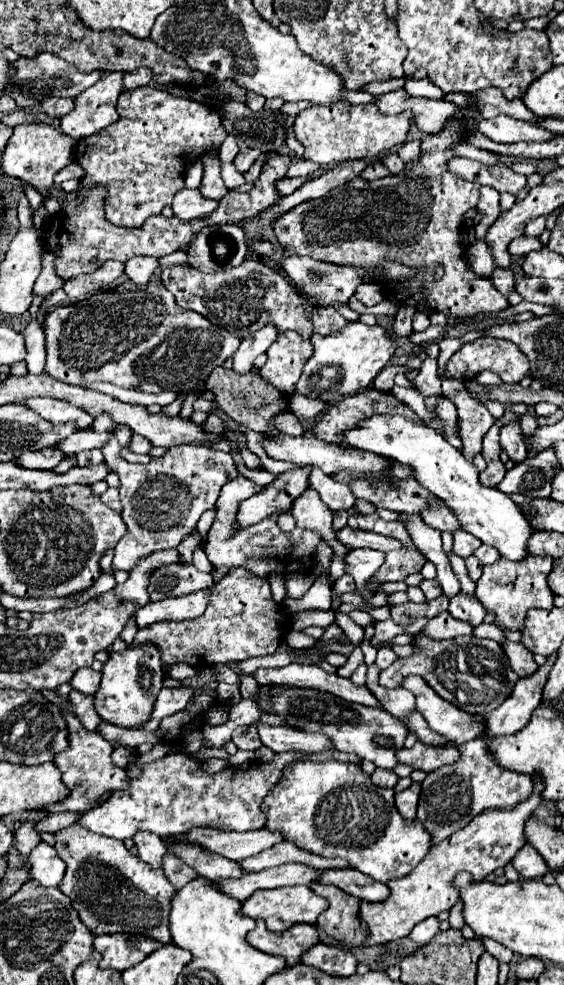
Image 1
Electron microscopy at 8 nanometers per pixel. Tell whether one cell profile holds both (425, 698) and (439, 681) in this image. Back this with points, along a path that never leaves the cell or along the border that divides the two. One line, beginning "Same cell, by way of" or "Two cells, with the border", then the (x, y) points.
Two cells, with the border (401, 687), (406, 676), (423, 676), (429, 687), (438, 696), (461, 708), (468, 714), (480, 715), (484, 718)

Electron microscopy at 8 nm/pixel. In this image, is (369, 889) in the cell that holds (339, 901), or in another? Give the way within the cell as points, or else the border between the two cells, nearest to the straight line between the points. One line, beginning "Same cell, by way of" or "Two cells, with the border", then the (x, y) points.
Two cells, with the border (317, 881), (320, 884), (337, 886), (346, 894), (355, 896), (361, 901)

